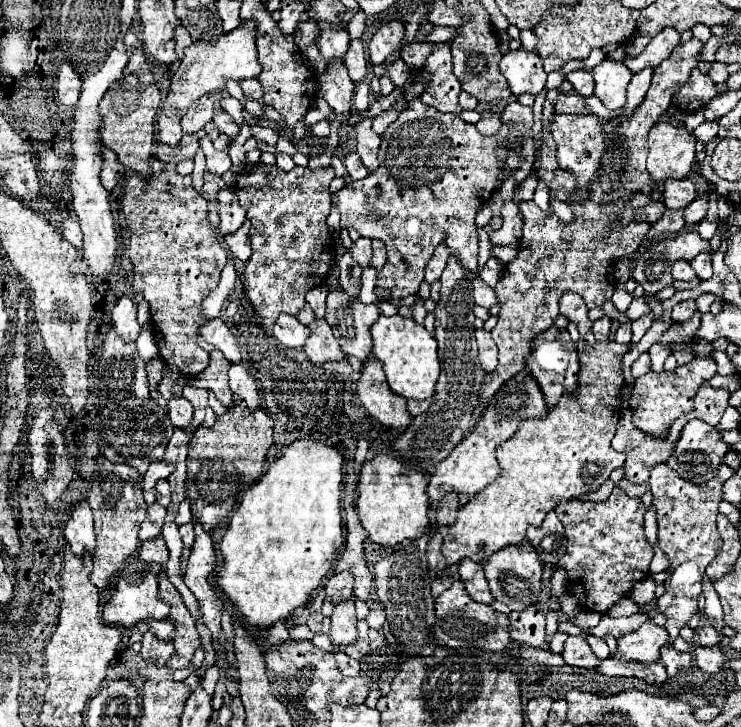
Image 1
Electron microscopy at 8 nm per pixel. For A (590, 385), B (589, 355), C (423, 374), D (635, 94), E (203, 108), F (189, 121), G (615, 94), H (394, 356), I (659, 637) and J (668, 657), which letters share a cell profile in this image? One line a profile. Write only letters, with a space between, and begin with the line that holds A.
A B
C H
D
E F
G
I
J

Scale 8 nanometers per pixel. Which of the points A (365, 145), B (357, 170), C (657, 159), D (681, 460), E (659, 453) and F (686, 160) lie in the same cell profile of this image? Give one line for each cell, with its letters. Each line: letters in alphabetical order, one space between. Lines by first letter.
A
B
C F
D
E

